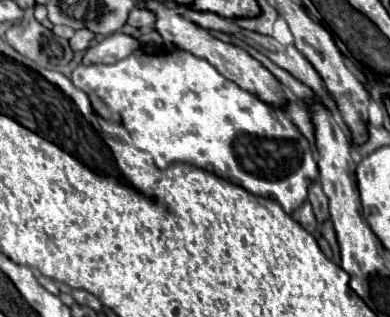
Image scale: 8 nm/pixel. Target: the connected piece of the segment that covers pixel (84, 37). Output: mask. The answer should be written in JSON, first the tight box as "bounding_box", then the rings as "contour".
{"bounding_box":[70,29,92,53],"contour":[[[80,29],[80,31],[76,31],[76,35],[70,39],[70,49],[72,49],[74,53],[84,51],[84,49],[88,49],[90,39],[92,39],[92,33],[90,33],[88,29]]]}

